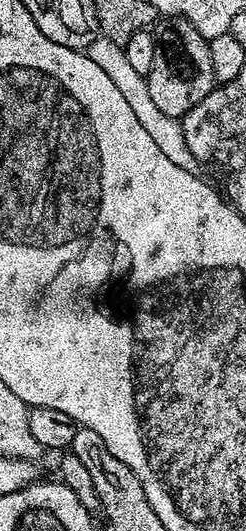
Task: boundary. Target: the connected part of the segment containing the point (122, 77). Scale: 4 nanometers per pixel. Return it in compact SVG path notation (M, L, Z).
M97 36L89 44L86 53L90 60L94 60L94 64L98 64L98 68L102 68L102 72L106 72L106 76L110 76L110 80L117 86L118 92L122 92L126 104L134 112L134 117L142 123L142 128L146 128L148 135L154 139L154 144L158 144L158 149L171 162L178 164L178 168L195 171L198 163L196 157L190 152L190 148L186 148L186 136L182 132L180 122L175 118L166 116L166 112L158 112L158 104L154 104L154 99L148 91L147 77L138 72L134 72L134 67L126 60L123 45L118 42L111 42L106 37Z

